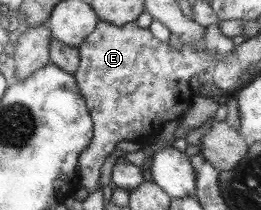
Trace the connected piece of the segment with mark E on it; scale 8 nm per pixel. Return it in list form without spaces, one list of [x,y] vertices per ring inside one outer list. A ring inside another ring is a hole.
[[[100,21],[86,41],[78,45],[79,70],[74,73],[80,79],[80,91],[92,107],[91,119],[96,119],[96,139],[92,147],[79,156],[79,183],[88,193],[100,186],[101,168],[105,158],[116,149],[121,140],[149,143],[160,135],[169,121],[179,122],[187,115],[195,95],[188,87],[190,79],[210,70],[218,56],[229,54],[235,49],[232,38],[220,34],[219,23],[205,28],[202,41],[174,51],[168,42],[160,43],[152,37],[150,28],[140,29],[136,22],[118,27]]]

